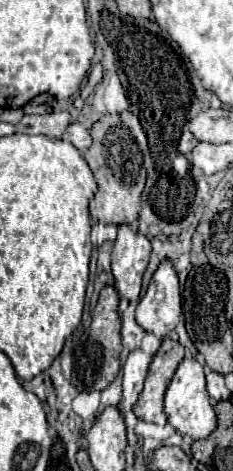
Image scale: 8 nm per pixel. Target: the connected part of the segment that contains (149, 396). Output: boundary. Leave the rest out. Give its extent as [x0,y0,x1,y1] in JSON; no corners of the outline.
[134,338,184,426]

